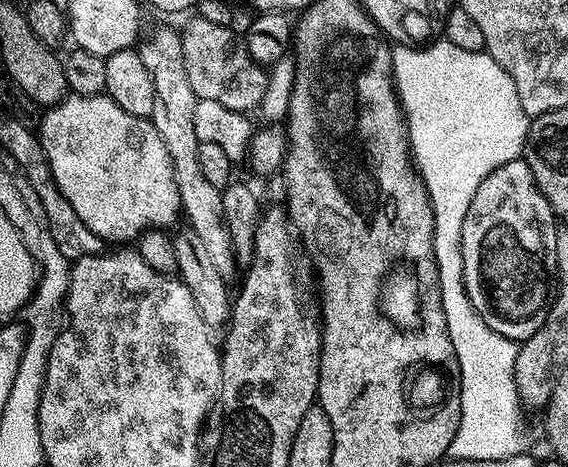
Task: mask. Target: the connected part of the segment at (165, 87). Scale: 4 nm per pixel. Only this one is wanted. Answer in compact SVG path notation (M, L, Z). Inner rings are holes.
M163 30L148 46L138 49L141 60L145 60L145 68L153 76L153 92L155 103L150 119L157 132L161 132L161 140L165 140L165 148L169 148L169 160L175 169L175 183L181 203L181 214L186 225L201 236L209 256L213 256L221 271L227 272L234 267L231 253L231 237L225 224L225 208L223 207L223 191L213 188L209 180L205 180L201 172L201 164L197 161L199 137L193 129L193 108L196 104L195 93L189 85L189 76L185 73L185 56L183 55L183 39L178 33Z

